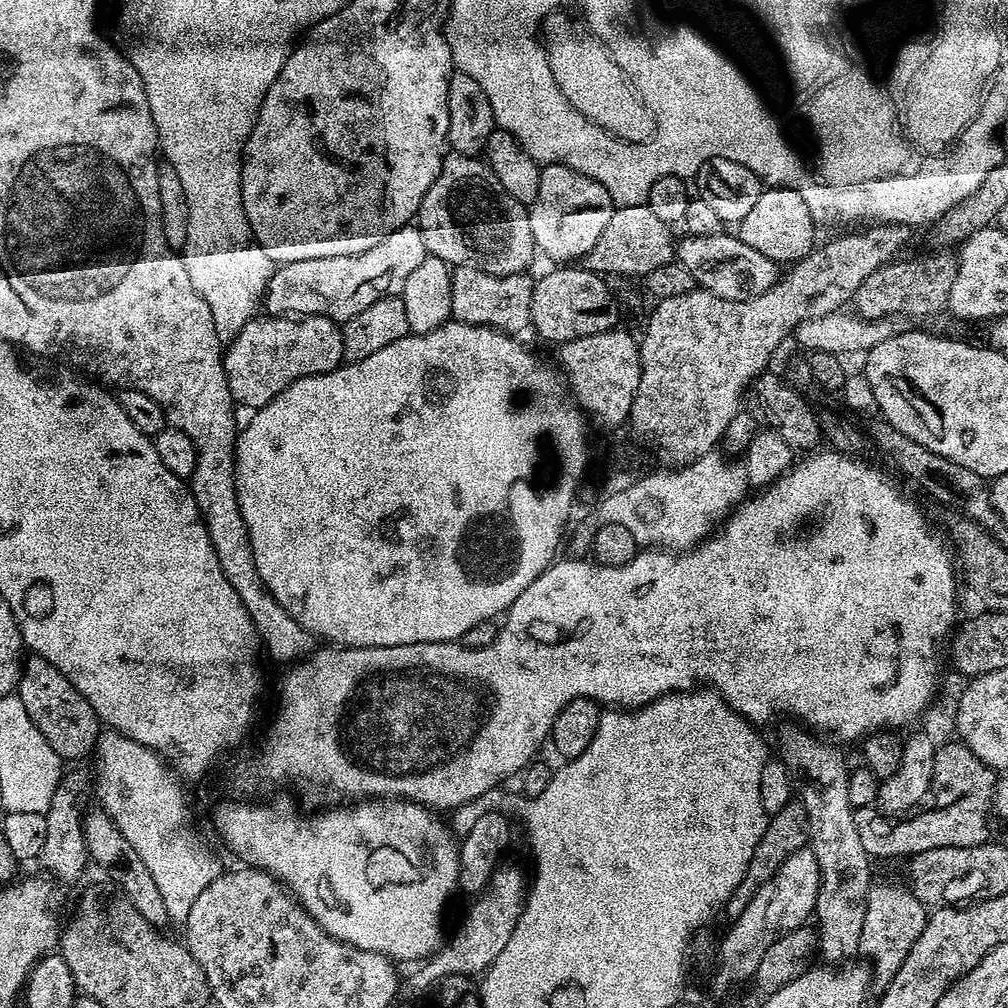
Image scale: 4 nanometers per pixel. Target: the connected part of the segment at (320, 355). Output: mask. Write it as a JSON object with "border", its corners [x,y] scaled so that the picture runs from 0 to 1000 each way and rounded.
{"border":[[[255,312],[240,323],[237,331],[228,338],[221,350],[222,370],[224,379],[228,383],[228,391],[235,402],[243,401],[246,407],[253,407],[264,403],[284,387],[296,375],[304,375],[312,371],[329,369],[342,360],[341,344],[339,343],[338,322],[325,313],[300,313],[291,315],[285,313],[268,313]]]}

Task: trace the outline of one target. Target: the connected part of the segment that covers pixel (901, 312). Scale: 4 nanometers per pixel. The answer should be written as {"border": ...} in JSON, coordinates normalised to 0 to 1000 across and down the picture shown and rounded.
{"border":[[[928,248],[922,254],[909,254],[906,258],[890,257],[875,264],[851,284],[847,295],[848,313],[856,317],[884,317],[898,313],[901,317],[913,317],[928,310],[937,310],[940,304],[942,284],[946,282],[948,254],[940,248]]]}

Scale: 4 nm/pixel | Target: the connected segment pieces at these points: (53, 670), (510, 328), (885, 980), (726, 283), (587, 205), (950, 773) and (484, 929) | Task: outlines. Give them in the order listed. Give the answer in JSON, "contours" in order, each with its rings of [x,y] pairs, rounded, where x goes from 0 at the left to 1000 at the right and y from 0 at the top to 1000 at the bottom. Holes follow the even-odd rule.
{"contours":[[[[29,650],[20,664],[18,689],[22,700],[26,700],[26,708],[30,708],[42,732],[46,732],[50,740],[54,740],[61,755],[79,754],[86,746],[88,749],[94,743],[95,733],[101,725],[99,713],[93,708],[89,696],[85,696],[85,692],[77,688],[69,673],[65,673],[65,669],[58,665],[58,661],[50,661],[50,657],[46,657],[46,653],[41,651]]],[[[453,262],[448,266],[446,304],[448,316],[460,321],[473,321],[479,325],[492,325],[496,329],[516,331],[527,322],[526,296],[530,296],[529,275],[524,270],[491,274],[482,272],[469,262]]],[[[870,876],[864,880],[855,919],[852,947],[861,948],[865,976],[871,978],[870,981],[880,980],[887,966],[891,966],[895,954],[899,954],[899,946],[903,946],[903,938],[911,935],[911,927],[915,927],[920,914],[919,899],[898,878]]],[[[721,229],[707,232],[704,235],[688,235],[680,233],[679,239],[672,241],[669,254],[674,262],[681,264],[690,277],[691,283],[704,292],[712,292],[712,296],[720,296],[728,300],[747,298],[752,292],[760,292],[770,283],[772,263],[770,259],[760,256],[752,248],[740,244],[733,233],[722,234]],[[771,269],[771,270],[770,270]]],[[[541,162],[536,168],[534,196],[526,203],[524,215],[530,240],[537,251],[552,258],[548,260],[571,260],[593,240],[608,209],[609,199],[597,181],[561,163]]],[[[951,736],[940,738],[938,742],[937,739],[930,741],[929,751],[925,755],[928,781],[937,782],[937,802],[930,806],[910,805],[901,812],[906,813],[889,817],[886,821],[877,821],[879,810],[872,802],[866,800],[848,803],[847,817],[863,850],[900,850],[910,845],[936,841],[938,835],[950,841],[965,841],[981,832],[980,810],[984,806],[984,792],[988,789],[989,767]]],[[[497,859],[492,862],[486,882],[464,905],[464,911],[456,925],[442,938],[435,940],[432,946],[420,953],[409,966],[401,969],[394,977],[394,989],[399,993],[413,992],[428,979],[436,977],[438,970],[462,968],[472,970],[487,960],[489,954],[497,948],[498,942],[505,938],[506,930],[513,921],[514,911],[518,911],[520,901],[524,898],[526,884],[525,874],[520,874],[520,865],[516,861]]]]}

